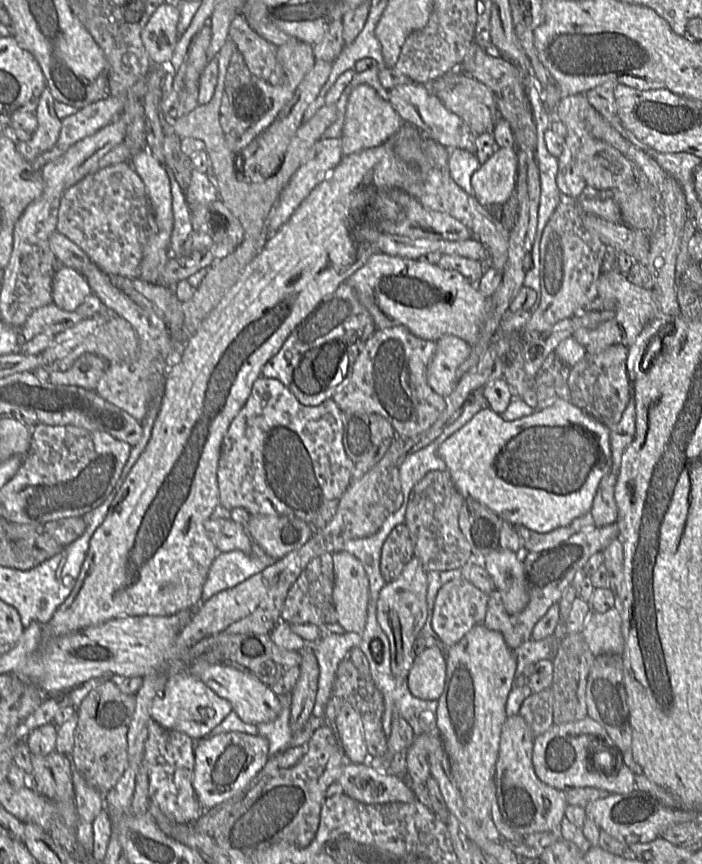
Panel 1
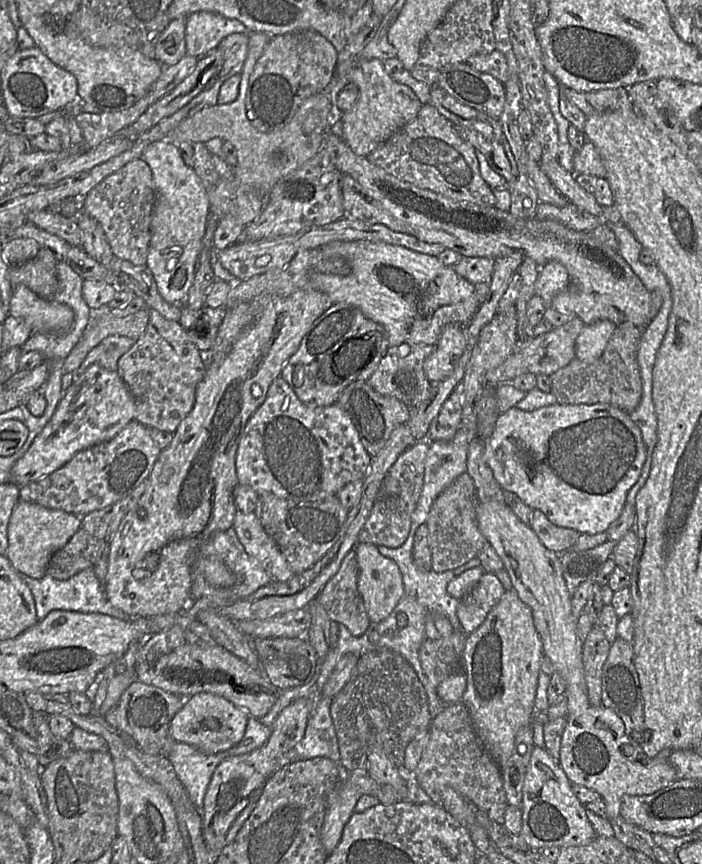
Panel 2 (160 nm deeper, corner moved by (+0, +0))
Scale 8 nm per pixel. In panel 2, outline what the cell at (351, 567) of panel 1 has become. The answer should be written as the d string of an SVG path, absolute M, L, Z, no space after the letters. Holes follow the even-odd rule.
M358 544L354 553L359 569L358 591L372 625L377 625L391 614L405 593L402 574L397 563L383 556L375 544Z

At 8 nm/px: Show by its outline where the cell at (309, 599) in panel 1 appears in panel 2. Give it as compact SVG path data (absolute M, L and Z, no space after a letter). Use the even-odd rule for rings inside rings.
M354 551L343 560L338 572L327 582L315 598L327 611L332 622L337 622L348 628L353 636L363 636L372 626L364 601L358 591L358 563Z

